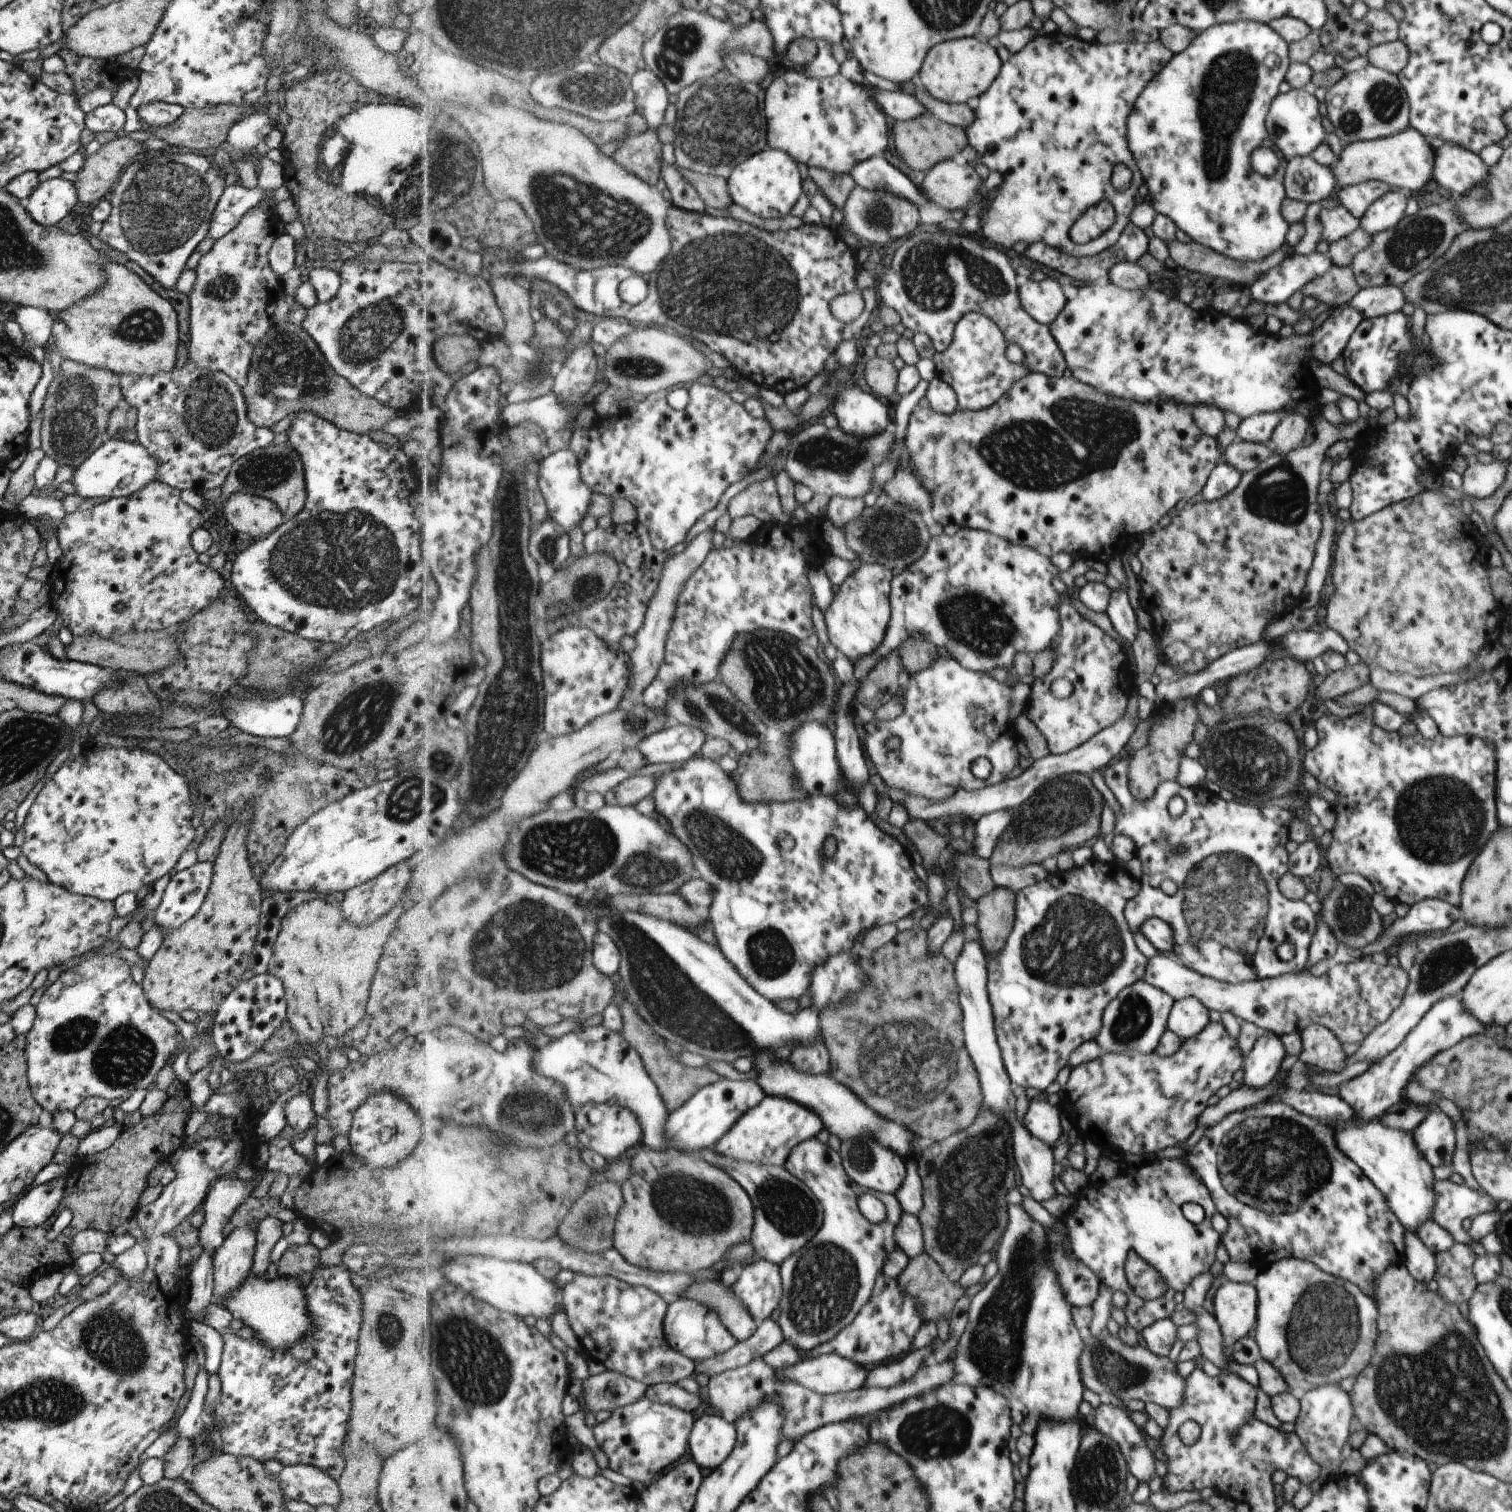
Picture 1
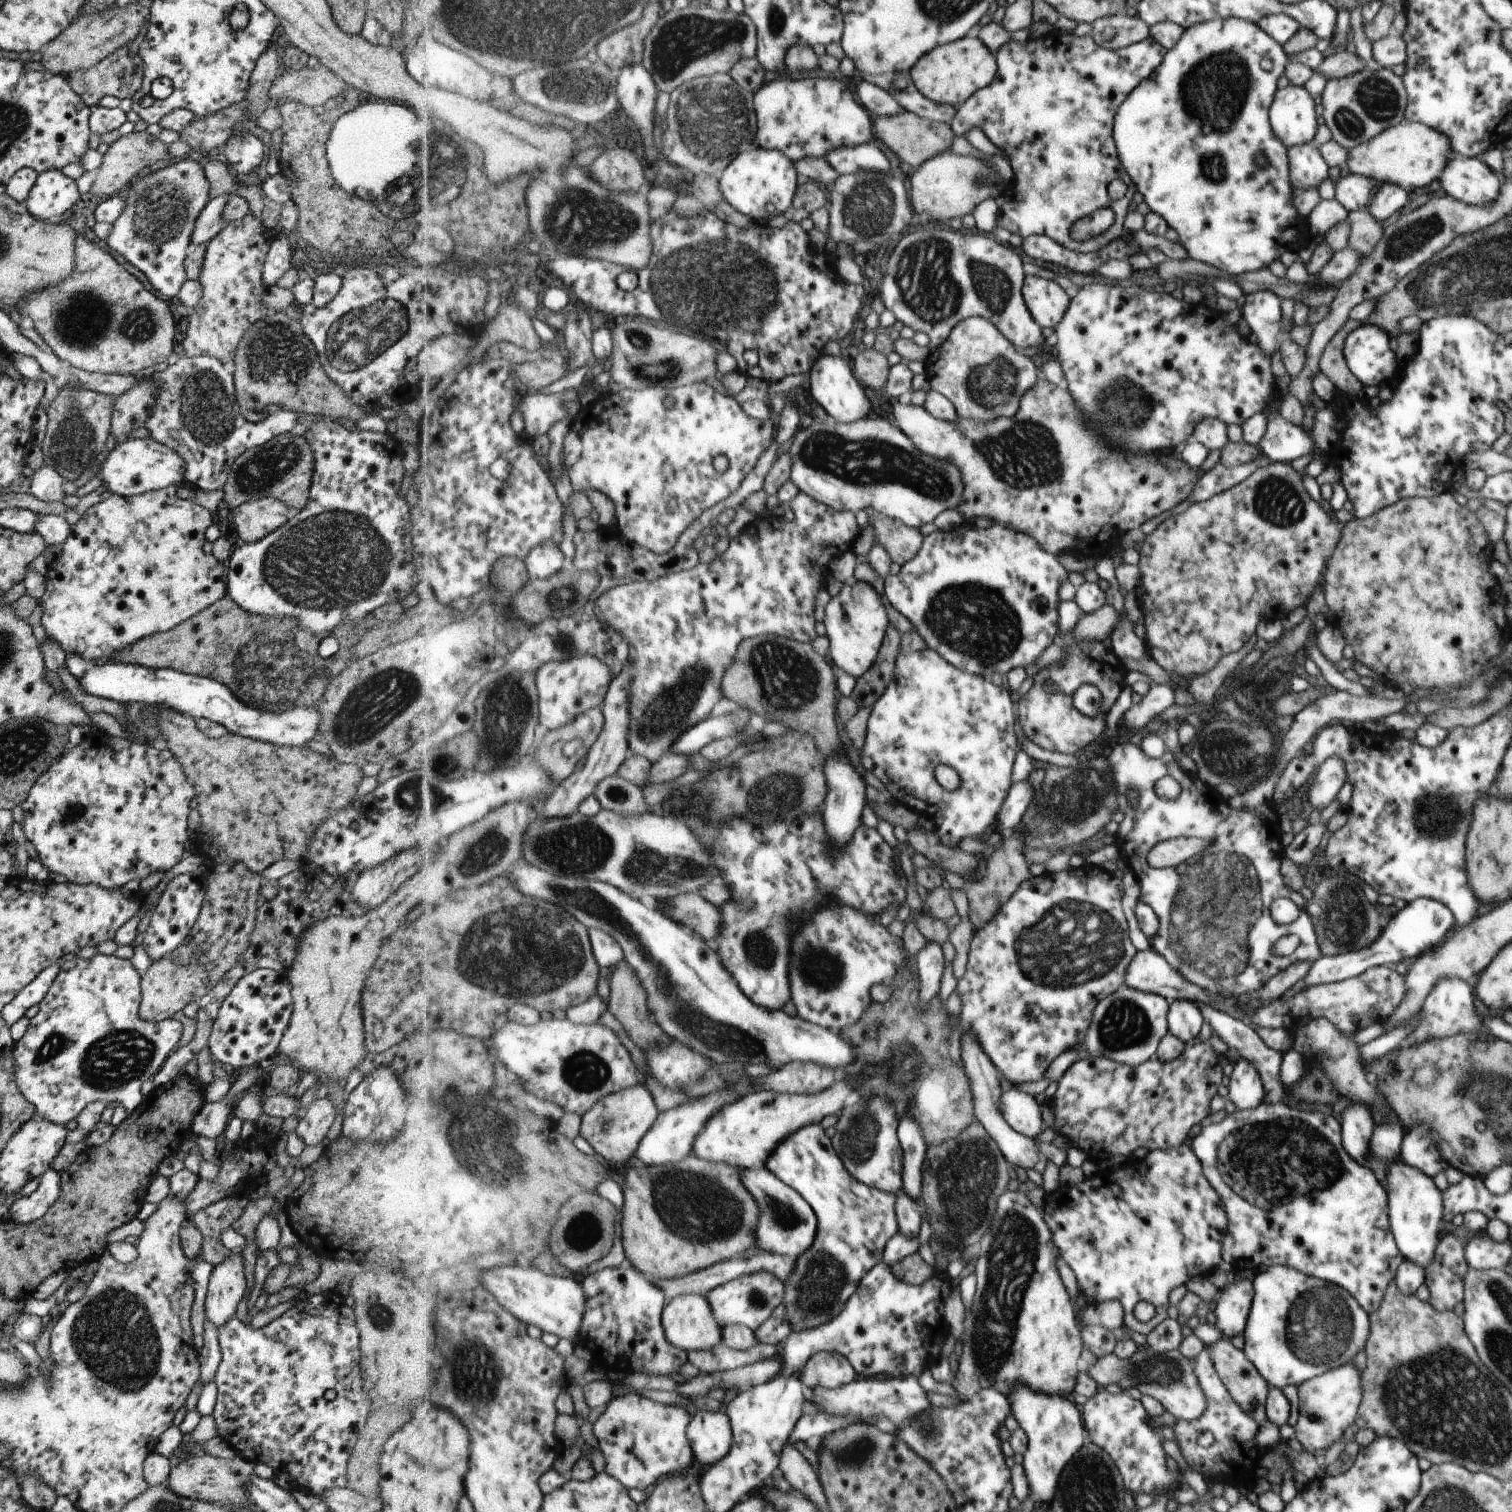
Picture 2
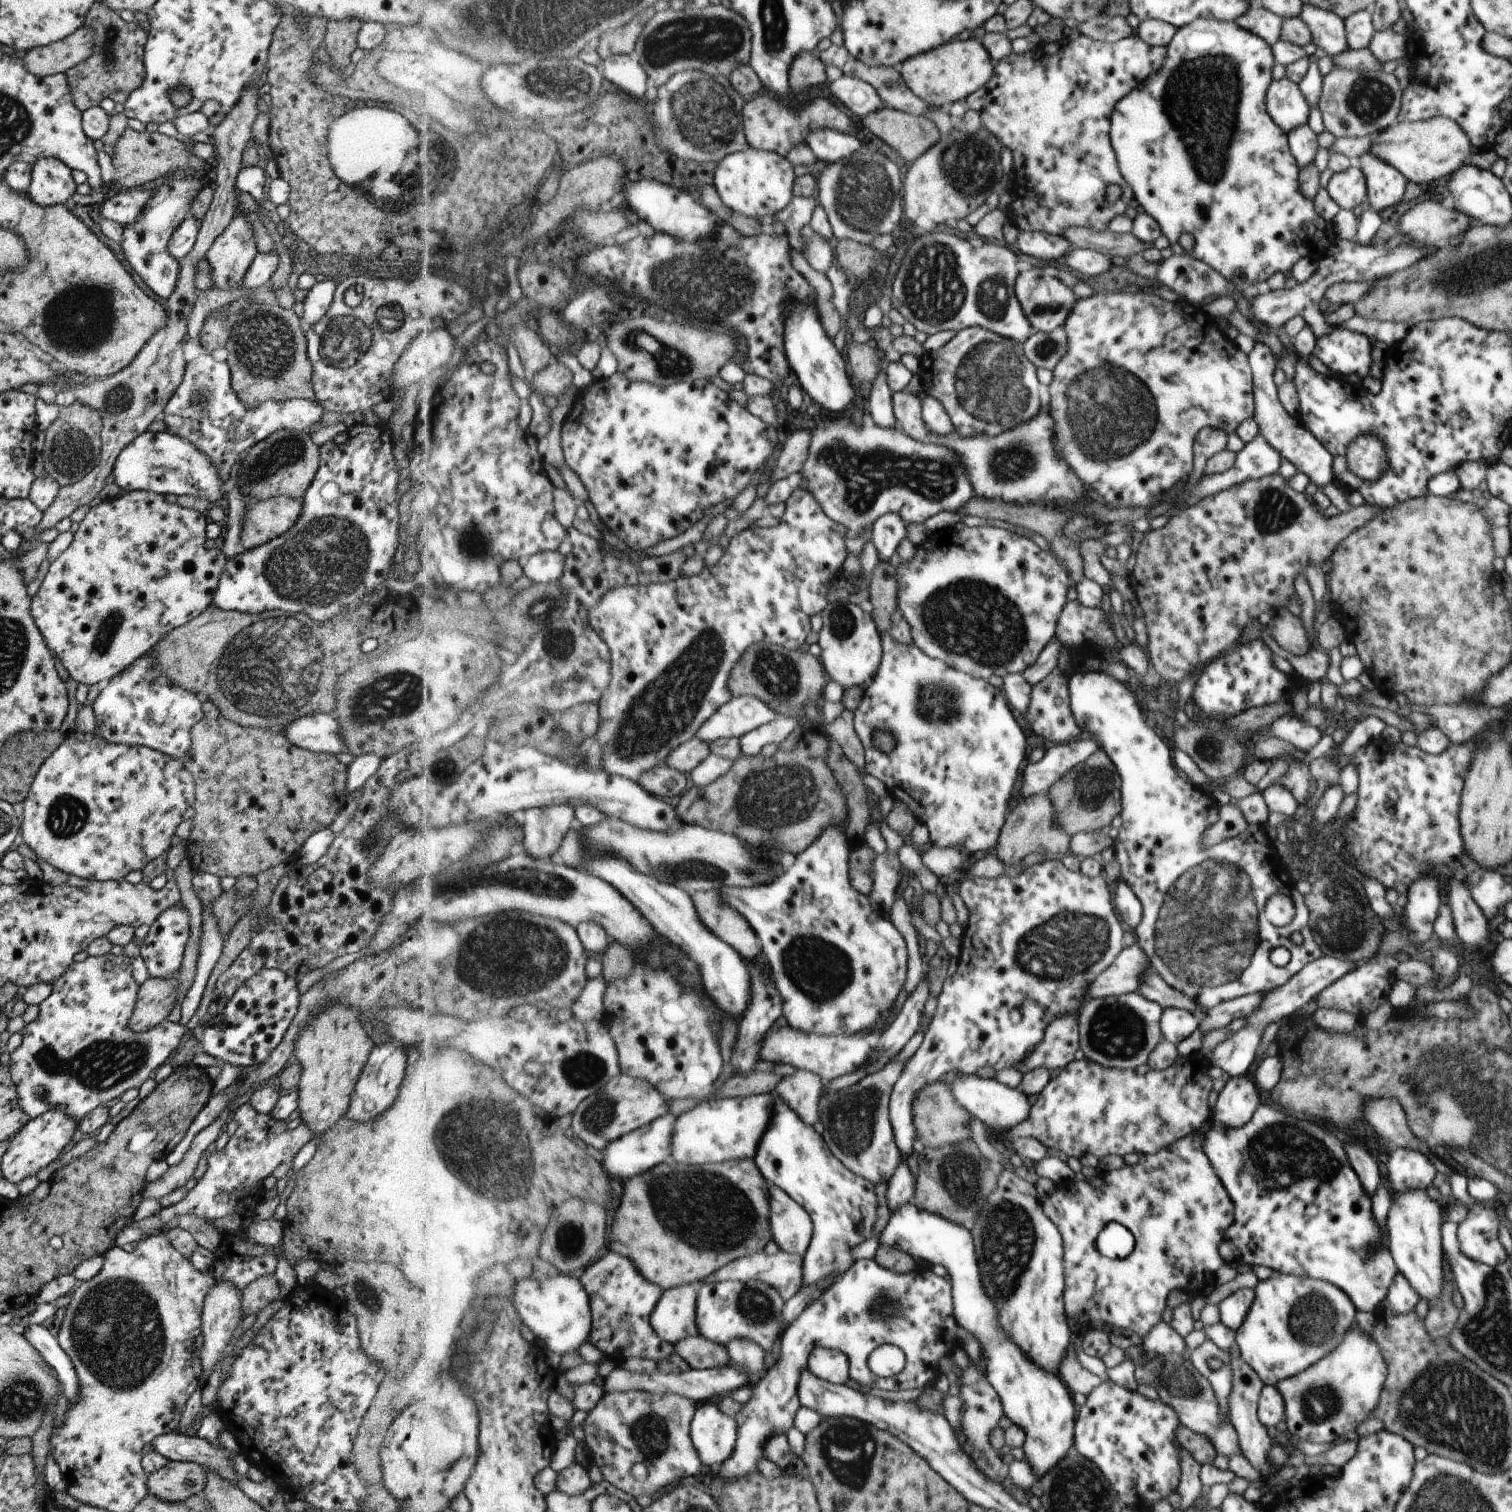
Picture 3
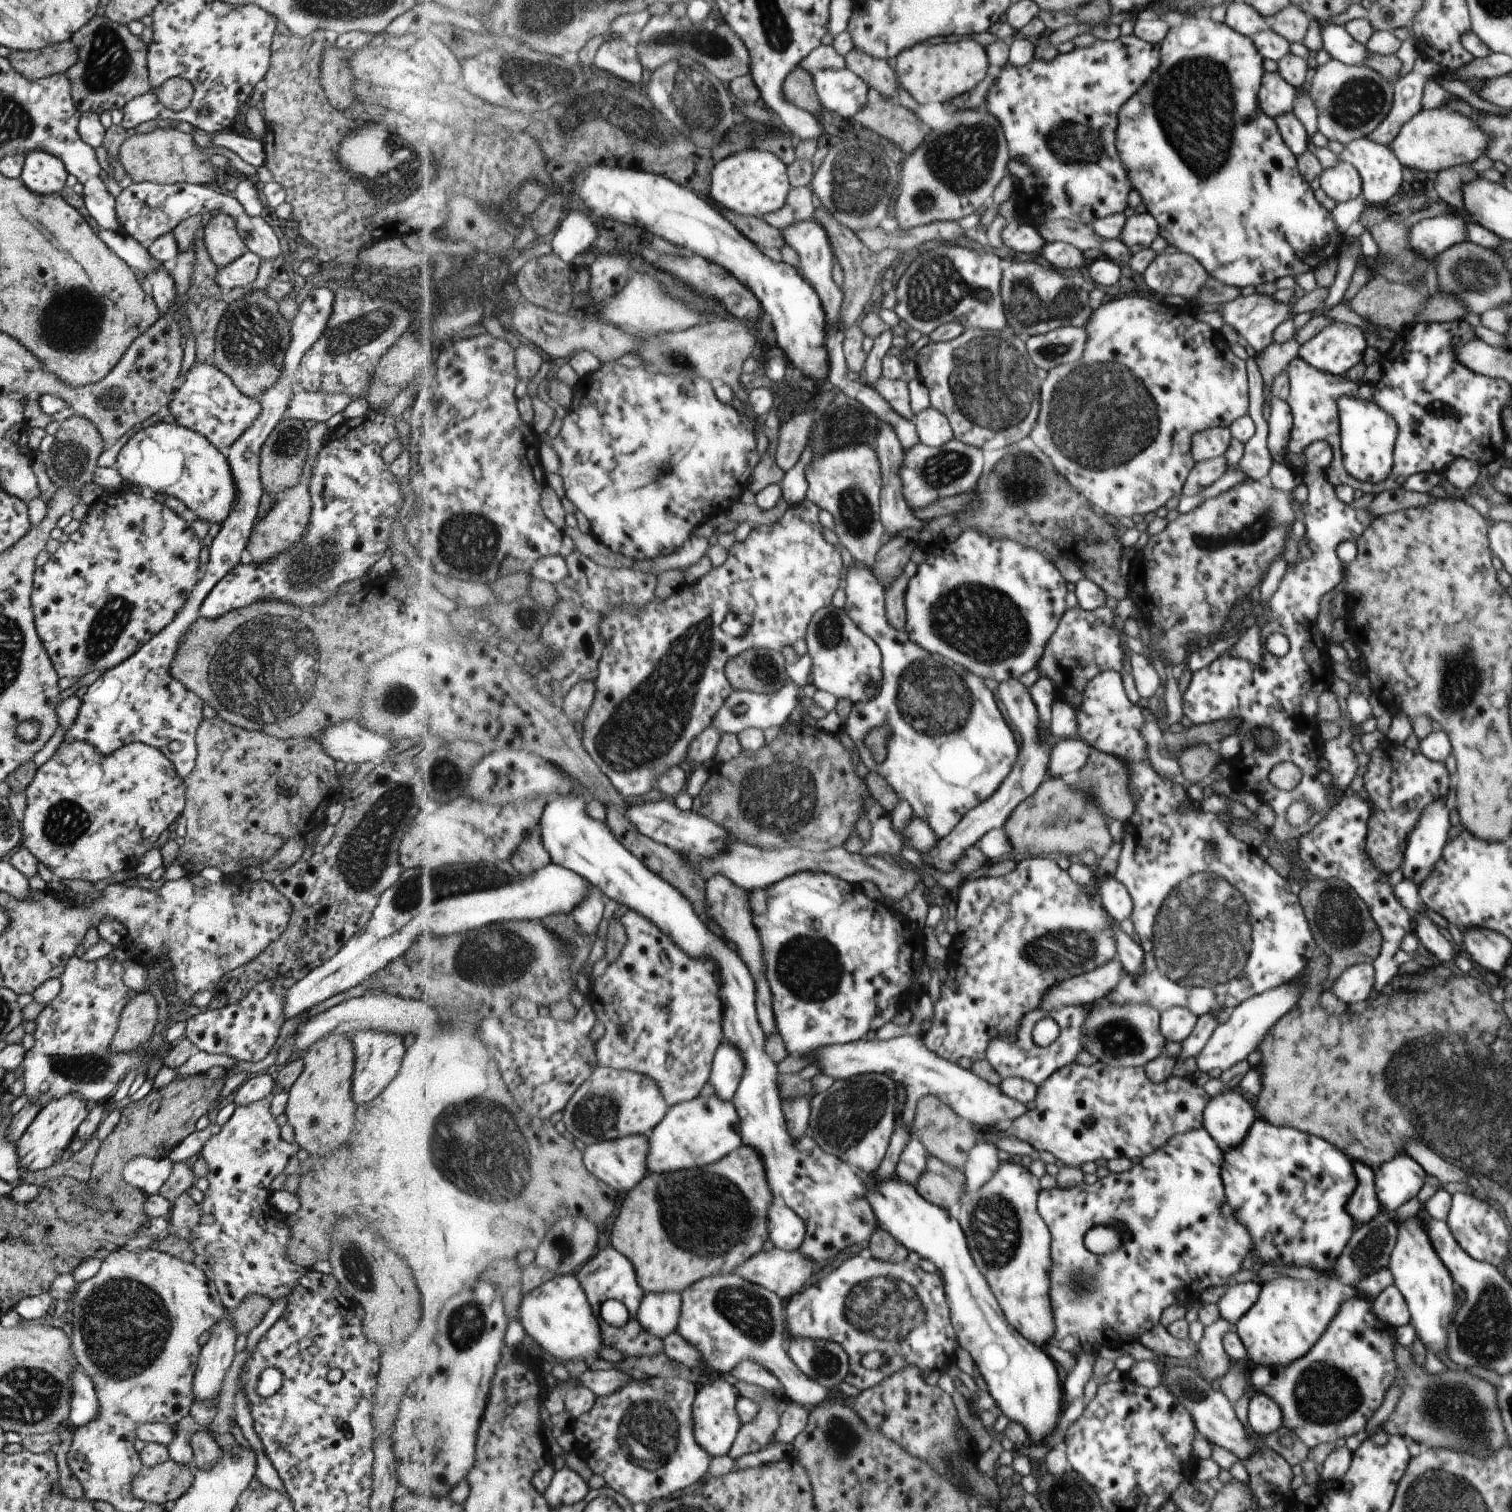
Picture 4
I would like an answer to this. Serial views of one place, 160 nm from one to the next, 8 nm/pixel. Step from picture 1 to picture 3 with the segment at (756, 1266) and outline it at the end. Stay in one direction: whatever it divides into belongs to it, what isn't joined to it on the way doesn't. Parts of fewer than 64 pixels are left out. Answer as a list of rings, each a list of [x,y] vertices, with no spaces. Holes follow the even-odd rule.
[[[722,1281],[699,1285],[699,1328],[706,1338],[728,1346],[737,1338],[758,1341],[766,1350],[777,1350],[782,1337],[781,1320],[785,1312],[782,1293],[769,1282]]]

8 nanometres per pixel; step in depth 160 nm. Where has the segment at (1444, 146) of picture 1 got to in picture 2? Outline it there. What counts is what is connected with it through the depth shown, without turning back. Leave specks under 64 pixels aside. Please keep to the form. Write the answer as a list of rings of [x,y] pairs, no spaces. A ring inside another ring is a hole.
[[[1458,155],[1445,166],[1439,181],[1448,195],[1469,205],[1486,205],[1496,201],[1502,183],[1495,172],[1479,156],[1462,158]]]

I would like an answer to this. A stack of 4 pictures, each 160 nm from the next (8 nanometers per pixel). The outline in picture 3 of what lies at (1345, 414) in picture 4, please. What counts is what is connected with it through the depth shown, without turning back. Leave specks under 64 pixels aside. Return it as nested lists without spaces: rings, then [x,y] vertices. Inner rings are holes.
[[[1362,435],[1349,444],[1346,458],[1349,469],[1362,480],[1374,482],[1382,477],[1388,466],[1386,448],[1374,435]]]

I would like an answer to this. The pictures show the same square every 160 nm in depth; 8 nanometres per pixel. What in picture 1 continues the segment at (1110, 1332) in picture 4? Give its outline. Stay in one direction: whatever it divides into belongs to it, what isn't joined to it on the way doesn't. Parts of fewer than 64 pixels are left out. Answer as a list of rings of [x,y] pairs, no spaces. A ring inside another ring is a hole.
[[[1184,1157],[1158,1158],[1145,1160],[1139,1167],[1126,1169],[1124,1174],[1104,1183],[1087,1186],[1084,1193],[1076,1196],[1073,1209],[1062,1219],[1069,1228],[1075,1254],[1100,1276],[1101,1285],[1108,1285],[1113,1292],[1127,1294],[1125,1315],[1137,1332],[1157,1320],[1170,1319],[1174,1312],[1174,1294],[1184,1292],[1193,1278],[1208,1273],[1214,1264],[1220,1234],[1212,1228],[1212,1216],[1217,1209],[1212,1199],[1200,1176]],[[1184,1202],[1202,1206],[1205,1218],[1200,1224],[1184,1217]],[[1132,1251],[1159,1270],[1166,1279],[1168,1288],[1160,1298],[1145,1301],[1130,1286],[1125,1262]]]

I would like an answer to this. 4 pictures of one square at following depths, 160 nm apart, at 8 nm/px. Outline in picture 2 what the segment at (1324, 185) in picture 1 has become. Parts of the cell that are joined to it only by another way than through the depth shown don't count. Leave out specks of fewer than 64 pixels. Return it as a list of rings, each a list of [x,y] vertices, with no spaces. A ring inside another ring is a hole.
[[[1312,143],[1306,146],[1288,148],[1290,178],[1294,190],[1307,191],[1318,189],[1328,179],[1328,168],[1325,160],[1320,158],[1320,151]]]

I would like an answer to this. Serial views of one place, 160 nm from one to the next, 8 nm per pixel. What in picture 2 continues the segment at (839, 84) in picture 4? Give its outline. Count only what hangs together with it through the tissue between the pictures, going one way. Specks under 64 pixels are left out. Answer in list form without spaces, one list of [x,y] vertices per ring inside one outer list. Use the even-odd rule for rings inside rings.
[[[861,78],[857,85],[858,100],[875,118],[900,114],[905,110],[895,95],[885,88]]]

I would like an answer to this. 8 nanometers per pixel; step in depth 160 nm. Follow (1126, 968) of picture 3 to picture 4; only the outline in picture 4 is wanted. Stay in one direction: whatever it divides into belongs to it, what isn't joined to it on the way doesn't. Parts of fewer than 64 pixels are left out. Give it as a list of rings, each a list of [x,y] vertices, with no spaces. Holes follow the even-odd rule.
[[[1112,961],[1086,974],[1056,985],[1047,995],[1042,1008],[1061,1011],[1071,1006],[1087,1006],[1108,997],[1126,974],[1121,962]]]

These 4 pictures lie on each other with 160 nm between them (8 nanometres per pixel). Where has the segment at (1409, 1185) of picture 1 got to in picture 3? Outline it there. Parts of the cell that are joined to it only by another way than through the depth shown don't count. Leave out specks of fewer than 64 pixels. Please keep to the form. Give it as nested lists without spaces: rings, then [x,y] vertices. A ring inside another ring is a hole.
[[[1408,1189],[1401,1193],[1393,1194],[1390,1210],[1386,1219],[1387,1244],[1393,1255],[1397,1269],[1411,1282],[1420,1298],[1425,1298],[1429,1304],[1440,1296],[1444,1282],[1444,1251],[1442,1250],[1443,1238],[1440,1238],[1442,1226],[1442,1208],[1438,1202],[1432,1200],[1426,1189]]]

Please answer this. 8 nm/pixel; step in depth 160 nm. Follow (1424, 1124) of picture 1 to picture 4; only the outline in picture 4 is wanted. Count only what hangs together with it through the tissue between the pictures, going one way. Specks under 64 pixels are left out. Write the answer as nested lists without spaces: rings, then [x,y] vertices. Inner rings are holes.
[[[1398,1153],[1382,1164],[1375,1174],[1382,1209],[1393,1215],[1399,1206],[1417,1196],[1427,1175],[1422,1166],[1406,1153]]]

